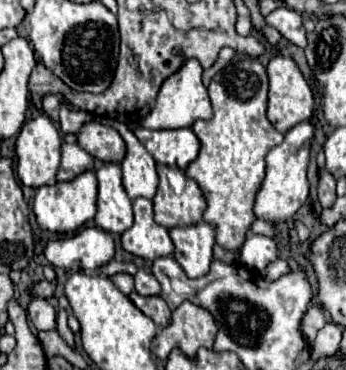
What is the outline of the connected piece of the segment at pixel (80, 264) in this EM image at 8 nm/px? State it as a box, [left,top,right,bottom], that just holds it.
[44,228,114,272]

